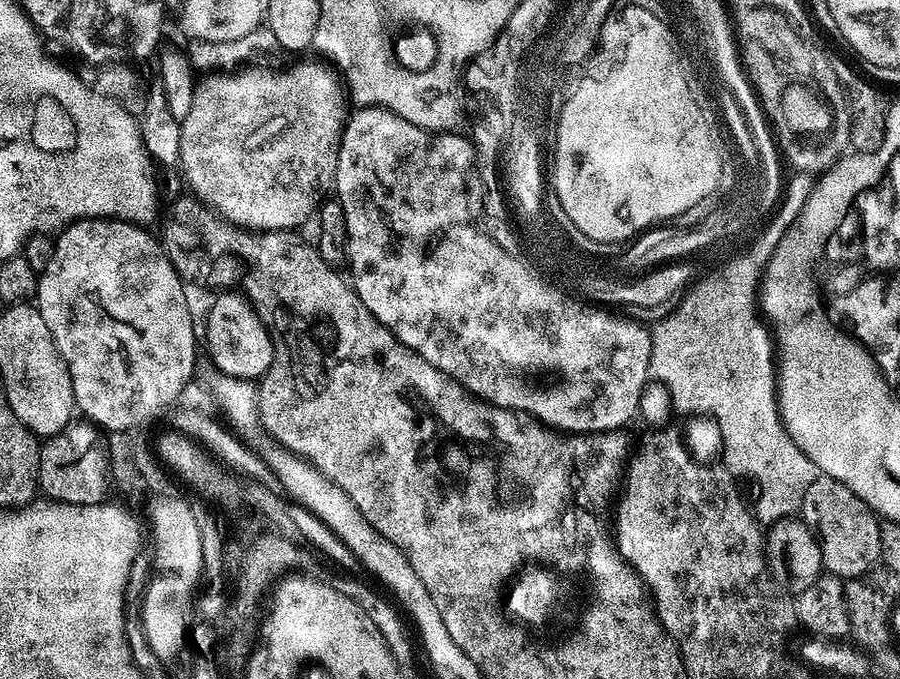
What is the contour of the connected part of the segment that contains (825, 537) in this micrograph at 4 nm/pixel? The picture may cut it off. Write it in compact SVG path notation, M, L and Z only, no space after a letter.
M818 474L814 482L810 482L810 490L806 490L800 512L804 523L816 533L822 562L831 575L839 576L843 581L864 578L881 563L881 517L842 482Z

